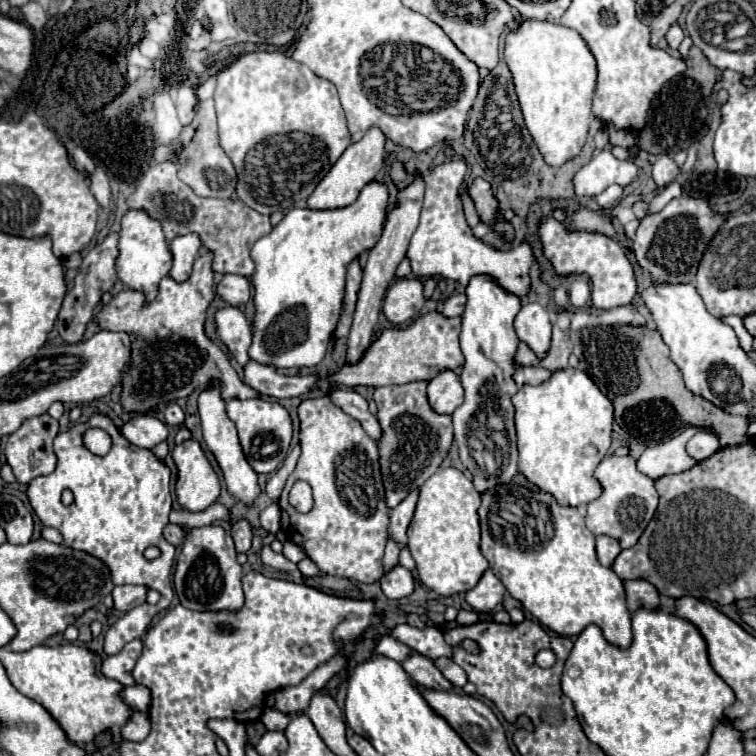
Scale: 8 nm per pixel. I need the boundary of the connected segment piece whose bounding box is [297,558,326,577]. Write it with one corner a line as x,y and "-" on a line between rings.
305,558
297,563
297,568
307,577
326,576
309,558

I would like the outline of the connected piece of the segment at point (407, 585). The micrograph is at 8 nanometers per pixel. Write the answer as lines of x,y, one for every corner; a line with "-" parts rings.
397,565
393,571
389,571
389,575
385,573
381,577
381,587
387,599
403,599
415,591
415,581
411,571

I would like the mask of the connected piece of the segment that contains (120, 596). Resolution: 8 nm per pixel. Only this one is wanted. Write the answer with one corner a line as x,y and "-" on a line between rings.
121,585
113,589
113,607
117,611
131,611
133,607
145,603
147,587
143,585

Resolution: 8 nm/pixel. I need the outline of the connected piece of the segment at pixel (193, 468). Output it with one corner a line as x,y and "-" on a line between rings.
189,439
183,445
177,445
171,457
179,471
175,481
177,503
185,511
203,511
213,505
219,497
221,485
199,443

